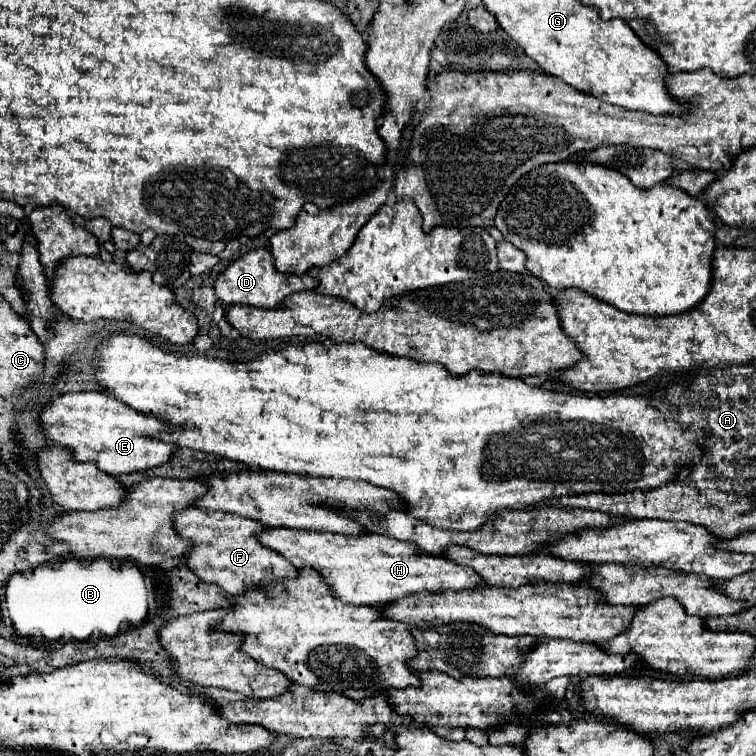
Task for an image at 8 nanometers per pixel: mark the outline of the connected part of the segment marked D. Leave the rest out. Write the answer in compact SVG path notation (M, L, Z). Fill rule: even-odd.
M268 247L262 249L252 249L246 255L238 257L234 263L230 263L216 279L216 297L220 299L222 305L252 305L252 307L262 307L262 309L274 309L280 305L280 301L294 291L306 291L306 289L316 289L318 281L306 273L302 275L284 275L276 271L274 267L274 257Z

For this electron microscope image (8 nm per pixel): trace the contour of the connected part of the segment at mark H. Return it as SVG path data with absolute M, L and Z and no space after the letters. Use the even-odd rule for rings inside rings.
M262 529L256 537L264 547L286 557L294 567L298 567L298 561L308 563L314 571L318 571L336 599L352 605L382 607L412 593L438 593L446 589L462 591L482 585L470 567L456 565L440 555L424 555L414 547L412 541L398 541L394 537L370 531L360 535L344 535L306 529Z

